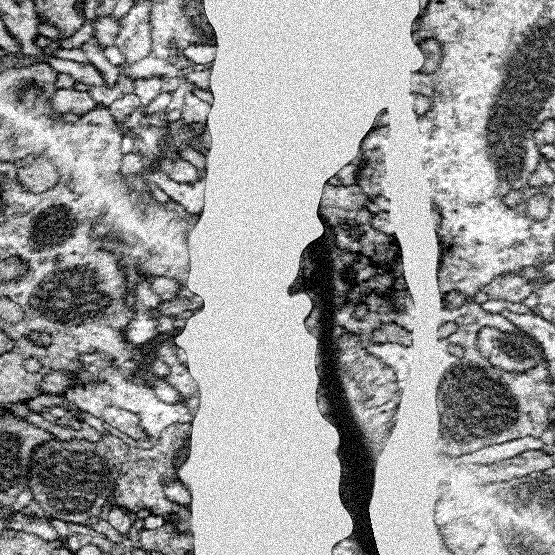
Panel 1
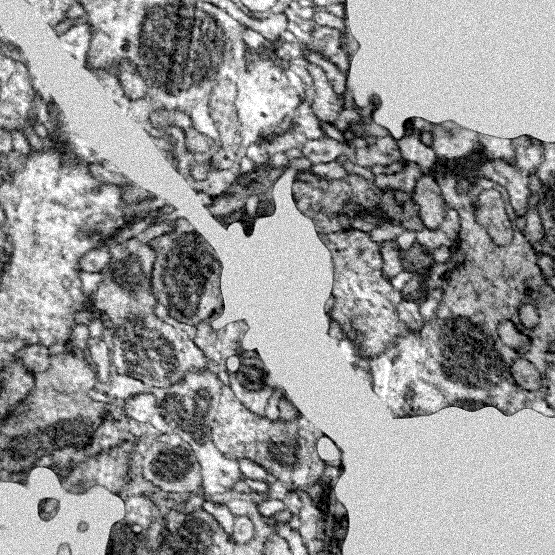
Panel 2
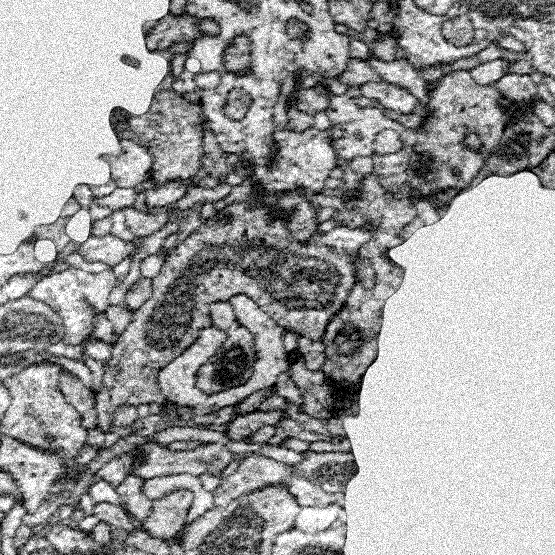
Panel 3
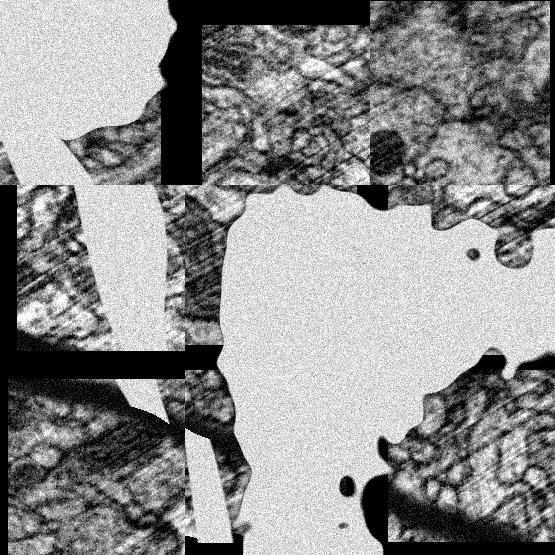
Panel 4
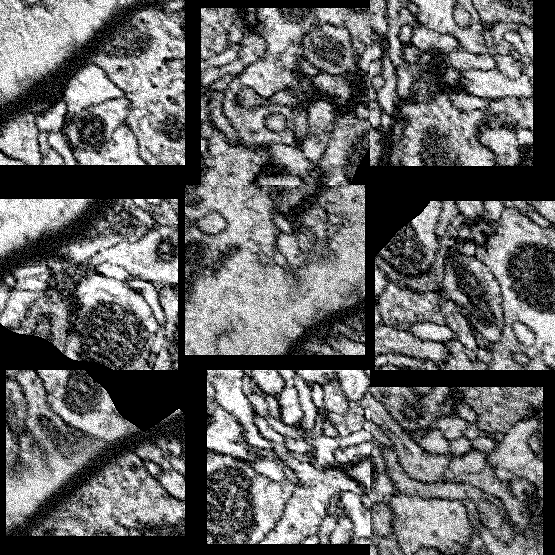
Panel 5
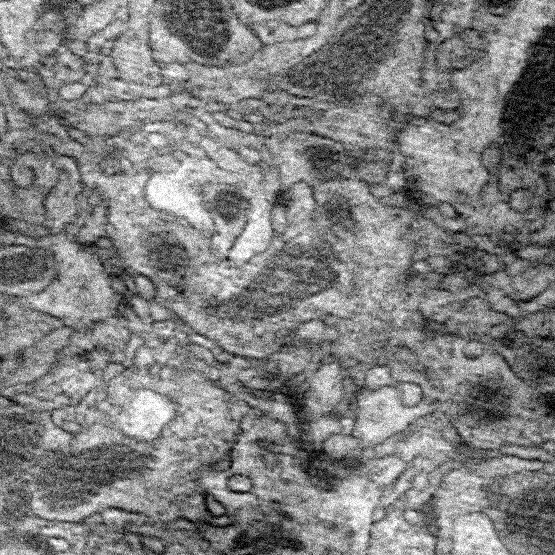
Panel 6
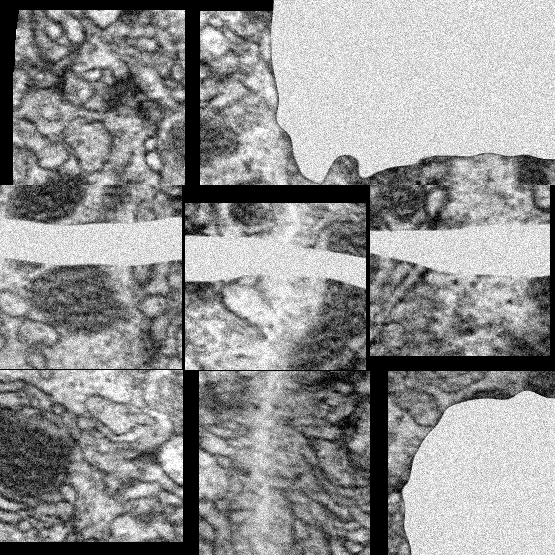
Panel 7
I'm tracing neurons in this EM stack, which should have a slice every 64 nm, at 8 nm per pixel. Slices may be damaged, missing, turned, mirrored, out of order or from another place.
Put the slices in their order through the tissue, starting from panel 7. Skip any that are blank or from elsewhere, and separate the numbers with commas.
7, 2, 1, 5, 6, 3, 4

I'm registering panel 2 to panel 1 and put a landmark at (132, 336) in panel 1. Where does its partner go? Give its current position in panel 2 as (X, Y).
(448, 291)

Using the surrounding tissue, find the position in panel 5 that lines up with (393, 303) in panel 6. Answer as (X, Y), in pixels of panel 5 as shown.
(13, 18)

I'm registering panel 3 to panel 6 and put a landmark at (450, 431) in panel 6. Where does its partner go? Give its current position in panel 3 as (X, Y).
(423, 99)

